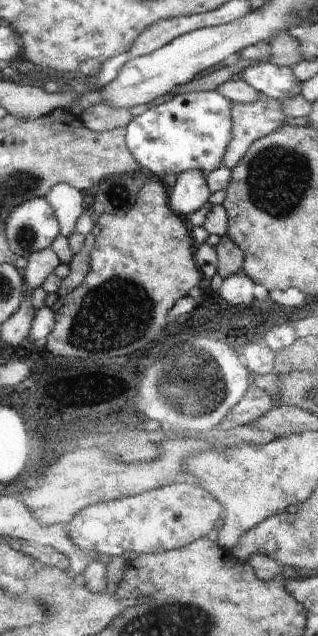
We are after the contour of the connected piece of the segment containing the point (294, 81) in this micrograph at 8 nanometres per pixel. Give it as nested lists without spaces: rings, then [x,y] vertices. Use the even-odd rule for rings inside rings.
[[[254,62],[239,76],[260,94],[282,102],[301,93],[301,81],[294,69],[270,62]]]

